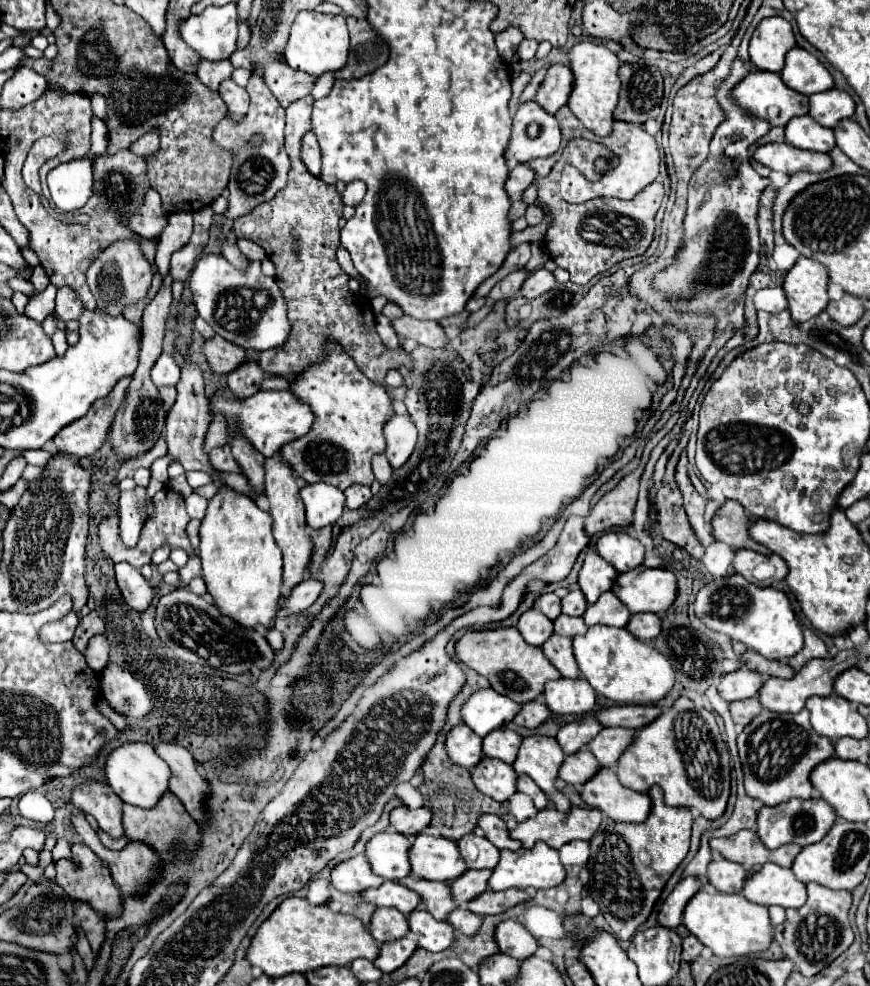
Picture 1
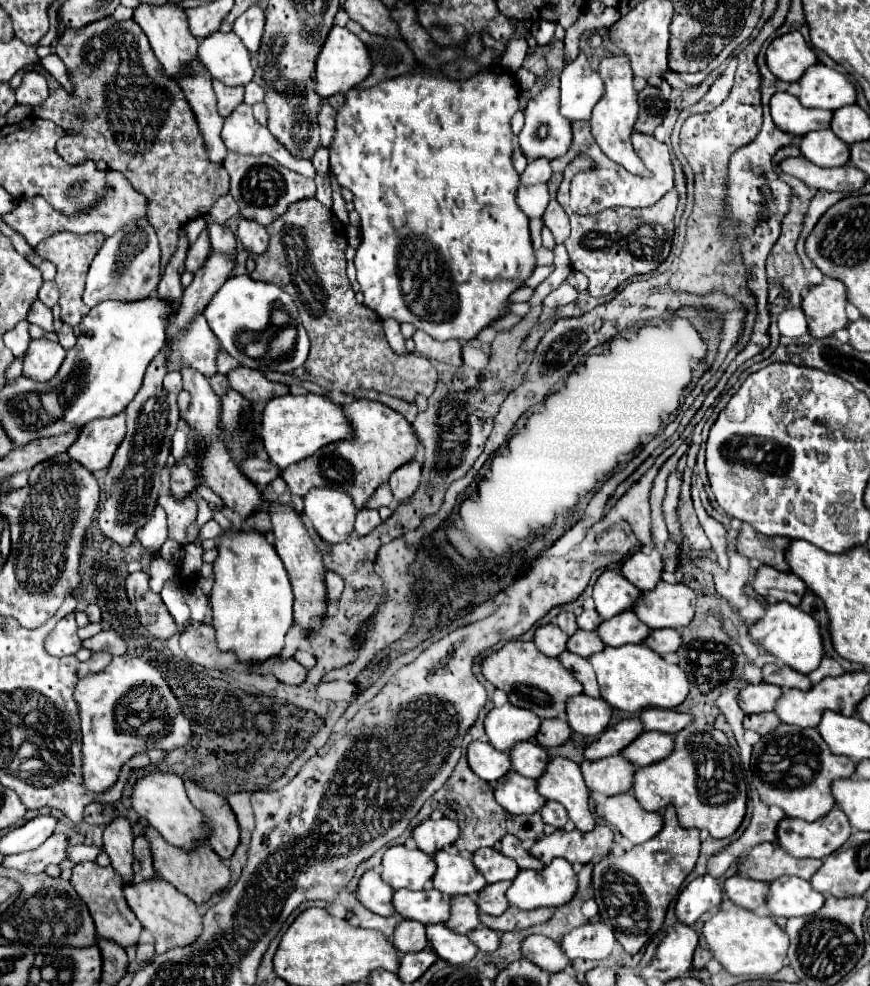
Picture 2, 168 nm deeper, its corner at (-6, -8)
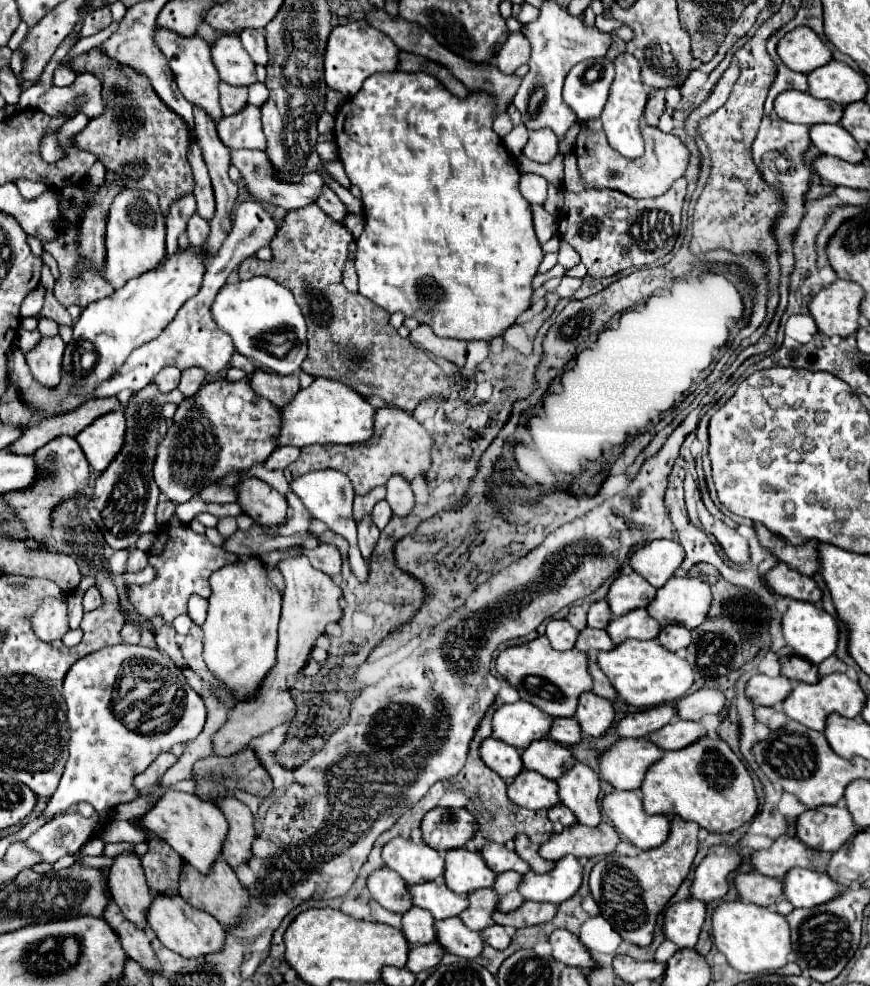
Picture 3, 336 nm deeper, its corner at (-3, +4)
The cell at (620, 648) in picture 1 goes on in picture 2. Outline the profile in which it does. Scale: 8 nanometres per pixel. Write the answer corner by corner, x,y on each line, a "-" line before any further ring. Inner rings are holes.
626,644
618,648
606,646
602,652
588,658
594,666
600,696
618,710
640,712
644,708
676,708
688,694
688,678
682,668
668,664
660,654
652,652
646,644

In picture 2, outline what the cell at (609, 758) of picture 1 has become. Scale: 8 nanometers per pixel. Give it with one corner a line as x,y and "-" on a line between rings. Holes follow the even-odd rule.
642,732
630,746
620,750
620,756
630,760
636,768
658,762
670,754
674,746
674,736
662,732

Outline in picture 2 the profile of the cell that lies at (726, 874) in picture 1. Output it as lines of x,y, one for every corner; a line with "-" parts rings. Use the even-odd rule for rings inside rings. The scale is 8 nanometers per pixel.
734,874
724,880
724,892
736,906
742,906
746,910
756,910
766,900
768,884
746,878
742,874

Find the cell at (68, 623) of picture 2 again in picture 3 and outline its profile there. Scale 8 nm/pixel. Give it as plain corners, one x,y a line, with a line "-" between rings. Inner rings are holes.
43,598
39,610
35,610
35,614
31,616
31,628
43,642
61,640
63,634
69,630
65,600

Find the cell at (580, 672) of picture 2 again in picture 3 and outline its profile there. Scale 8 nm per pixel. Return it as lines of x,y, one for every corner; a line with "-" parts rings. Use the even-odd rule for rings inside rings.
591,660
591,664
589,664
589,670
591,670
593,682
595,682
595,686
593,686
593,692
595,692
597,696
603,696
603,698
607,698
609,702
615,702
615,698
617,698
617,690
611,686
611,682
609,682
609,680
607,680
607,676
601,672
601,668
597,666
597,662
595,662
595,660

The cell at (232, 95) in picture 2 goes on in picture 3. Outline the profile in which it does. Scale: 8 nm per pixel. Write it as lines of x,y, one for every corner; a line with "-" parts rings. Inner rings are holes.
221,82
219,96
221,96
221,108
223,108
225,116
237,114
239,110
243,110
243,106
247,106
247,90
245,88
229,86
229,84

